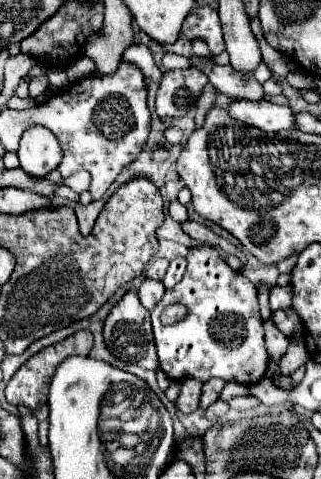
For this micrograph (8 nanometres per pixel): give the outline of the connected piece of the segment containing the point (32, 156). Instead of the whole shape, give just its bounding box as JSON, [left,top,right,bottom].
[17,125,61,177]

